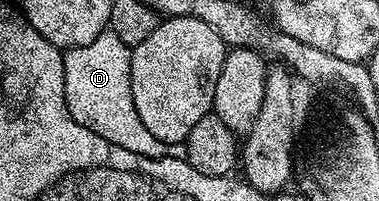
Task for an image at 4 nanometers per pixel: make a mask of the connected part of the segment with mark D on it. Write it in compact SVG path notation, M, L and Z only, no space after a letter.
M105 30L86 46L69 48L64 52L64 101L74 118L86 130L94 130L106 142L114 142L114 146L122 146L122 150L130 150L130 154L142 154L142 158L178 158L186 160L186 146L182 144L167 144L162 138L154 138L142 118L138 118L138 110L134 110L134 94L130 90L130 66L132 65L132 49L118 38L111 30Z

